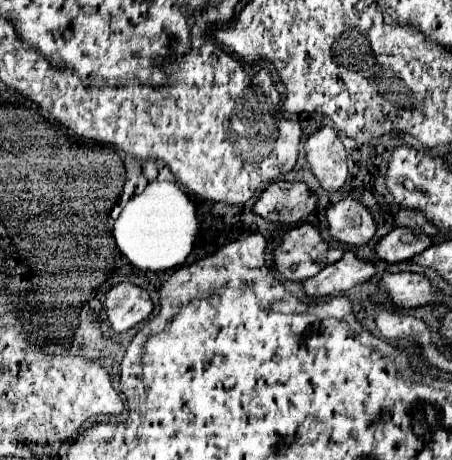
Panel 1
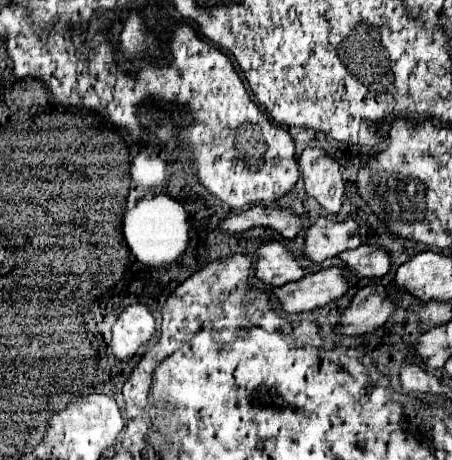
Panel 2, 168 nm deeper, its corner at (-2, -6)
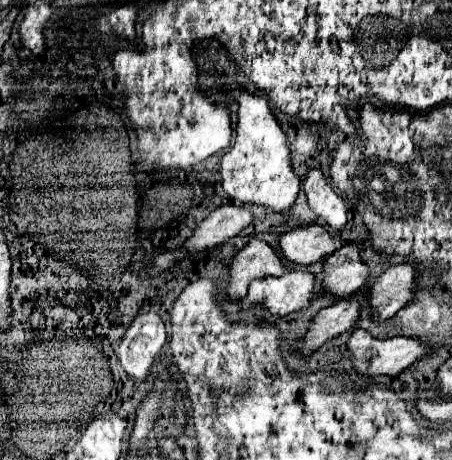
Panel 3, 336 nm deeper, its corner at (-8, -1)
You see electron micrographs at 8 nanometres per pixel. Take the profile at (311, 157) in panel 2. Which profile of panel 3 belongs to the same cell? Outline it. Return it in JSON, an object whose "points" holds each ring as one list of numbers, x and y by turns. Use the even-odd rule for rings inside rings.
{"points":[[310,169,304,181,304,193,308,197,310,209,334,231,340,231,346,225,346,203,344,199,328,185,320,169]]}

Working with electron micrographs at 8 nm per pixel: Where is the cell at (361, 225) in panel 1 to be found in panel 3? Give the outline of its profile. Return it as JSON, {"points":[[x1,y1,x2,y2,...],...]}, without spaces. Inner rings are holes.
{"points":[[308,225,280,235,278,245,282,249,282,257,290,263,310,265,340,249,342,241,326,233,320,225]]}

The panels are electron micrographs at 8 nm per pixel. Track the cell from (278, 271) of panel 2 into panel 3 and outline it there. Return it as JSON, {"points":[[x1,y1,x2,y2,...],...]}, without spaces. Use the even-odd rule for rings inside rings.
{"points":[[250,239,250,243,240,249,232,259,230,259,230,277,228,277,228,287,226,295,230,301,236,301,238,297,244,297,248,291,248,285,256,277,266,277,266,275,282,275,288,271,282,263,282,259,274,253,268,243,260,239]]}

